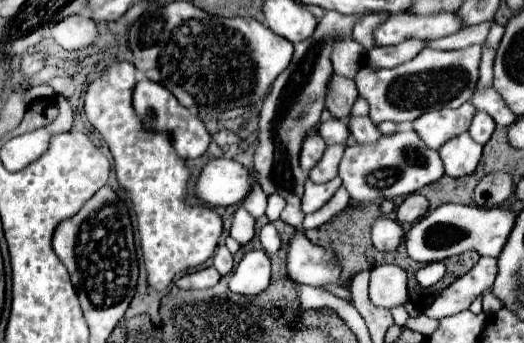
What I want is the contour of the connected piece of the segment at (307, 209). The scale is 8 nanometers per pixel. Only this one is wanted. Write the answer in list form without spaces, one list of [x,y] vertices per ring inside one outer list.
[[[340,177],[324,183],[324,185],[316,185],[312,183],[310,179],[306,181],[306,193],[304,193],[304,199],[302,199],[302,211],[304,213],[314,213],[318,211],[334,193],[336,189],[340,187]]]

